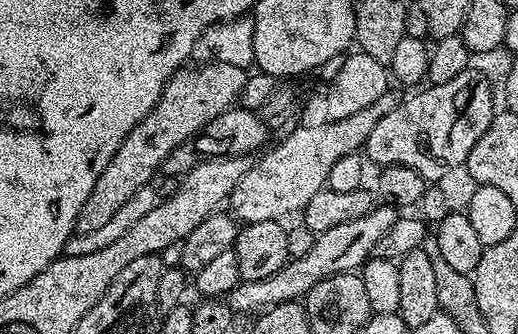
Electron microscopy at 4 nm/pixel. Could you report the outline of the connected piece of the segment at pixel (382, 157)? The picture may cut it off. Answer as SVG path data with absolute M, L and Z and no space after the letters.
M472 67L457 75L457 79L449 79L449 83L426 88L415 91L420 93L413 94L408 101L400 100L393 111L369 131L365 157L368 162L376 161L379 167L413 167L413 171L420 173L428 183L439 183L446 173L466 162L469 151L473 151L473 143L485 135L495 117L497 106L491 98L492 82Z

